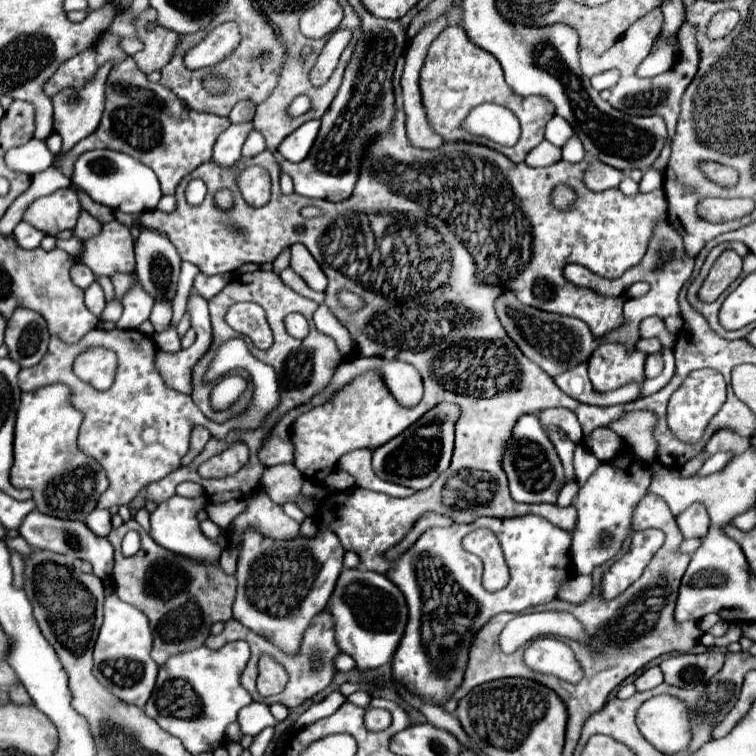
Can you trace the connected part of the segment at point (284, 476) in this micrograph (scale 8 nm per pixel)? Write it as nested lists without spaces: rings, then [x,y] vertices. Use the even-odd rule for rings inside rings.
[[[282,463],[266,467],[260,483],[270,499],[278,505],[294,502],[304,509],[306,516],[313,516],[317,510],[313,500],[299,497],[304,483],[302,479],[302,473],[292,463]]]

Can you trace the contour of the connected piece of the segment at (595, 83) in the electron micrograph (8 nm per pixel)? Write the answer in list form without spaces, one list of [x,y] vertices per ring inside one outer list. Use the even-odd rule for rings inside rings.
[[[608,69],[604,73],[598,73],[592,77],[592,87],[596,91],[602,91],[602,89],[612,89],[620,79],[620,71],[618,69]]]

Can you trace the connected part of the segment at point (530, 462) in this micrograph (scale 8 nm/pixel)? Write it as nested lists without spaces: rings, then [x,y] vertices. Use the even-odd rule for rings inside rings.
[[[536,415],[518,417],[512,429],[512,437],[502,453],[502,469],[508,475],[510,495],[518,503],[556,503],[560,489],[566,483],[556,449],[550,443],[546,431],[540,427]]]

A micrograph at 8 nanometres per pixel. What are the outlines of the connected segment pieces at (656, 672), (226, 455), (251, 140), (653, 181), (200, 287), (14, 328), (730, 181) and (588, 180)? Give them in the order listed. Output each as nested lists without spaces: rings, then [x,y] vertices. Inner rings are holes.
[[[658,667],[646,669],[646,671],[634,681],[636,691],[648,691],[648,689],[654,689],[654,687],[658,687],[660,683],[662,683],[662,671],[660,671]]]
[[[234,441],[220,455],[208,459],[198,467],[200,477],[224,477],[236,473],[248,461],[248,447],[242,441]]]
[[[252,131],[242,147],[242,157],[252,157],[252,155],[258,155],[266,149],[266,141],[264,137],[258,133],[258,131]]]
[[[654,169],[644,171],[644,177],[638,183],[640,185],[640,193],[648,193],[648,191],[654,191],[654,189],[660,189],[662,187],[662,179],[664,179],[664,175],[660,171],[654,171]]]
[[[200,273],[194,279],[194,293],[198,293],[204,299],[212,299],[216,293],[220,293],[224,289],[224,285],[228,285],[230,279],[232,279],[230,273],[212,275],[212,277],[206,277],[206,275]]]
[[[16,309],[4,333],[4,343],[10,349],[10,359],[20,367],[32,367],[48,349],[48,331],[44,319],[30,309]]]
[[[704,163],[702,169],[704,169],[704,173],[706,173],[712,181],[716,181],[716,183],[720,183],[720,185],[734,185],[734,183],[738,181],[738,173],[736,173],[734,169],[724,167],[724,165]]]
[[[590,159],[588,169],[584,173],[584,185],[592,191],[604,191],[608,187],[618,187],[622,175],[624,175],[622,171],[612,169],[612,167],[604,165],[602,161]]]

